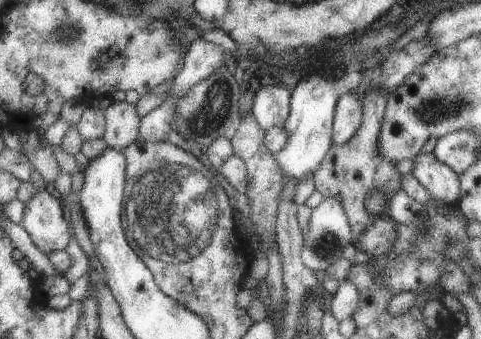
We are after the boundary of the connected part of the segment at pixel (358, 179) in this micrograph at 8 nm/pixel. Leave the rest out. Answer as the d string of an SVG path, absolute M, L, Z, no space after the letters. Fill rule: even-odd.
M367 90L363 95L363 119L359 129L342 144L332 144L327 155L321 160L320 167L314 173L316 191L321 192L323 198L341 196L342 206L348 213L352 226L353 245L356 245L361 232L372 223L373 217L365 209L364 199L370 189L380 189L386 193L388 201L393 192L400 187L400 177L395 171L395 162L380 155L378 150L380 131L383 128L385 112L387 111L388 91Z

